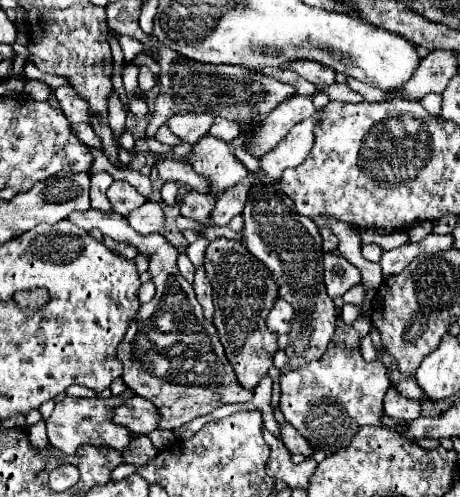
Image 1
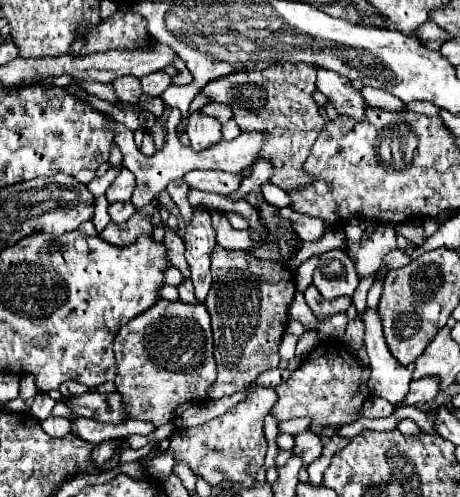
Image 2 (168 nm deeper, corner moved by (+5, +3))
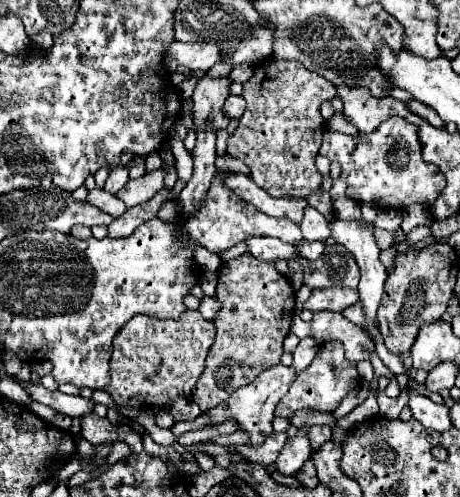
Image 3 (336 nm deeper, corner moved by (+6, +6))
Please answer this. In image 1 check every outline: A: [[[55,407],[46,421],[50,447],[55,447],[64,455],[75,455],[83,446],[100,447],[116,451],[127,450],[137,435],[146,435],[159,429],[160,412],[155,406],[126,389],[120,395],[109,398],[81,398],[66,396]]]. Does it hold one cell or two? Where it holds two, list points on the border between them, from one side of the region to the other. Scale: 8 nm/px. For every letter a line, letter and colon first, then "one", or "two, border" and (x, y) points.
A: two, border (135, 396), (115, 409), (113, 419), (118, 423), (124, 423), (137, 434)

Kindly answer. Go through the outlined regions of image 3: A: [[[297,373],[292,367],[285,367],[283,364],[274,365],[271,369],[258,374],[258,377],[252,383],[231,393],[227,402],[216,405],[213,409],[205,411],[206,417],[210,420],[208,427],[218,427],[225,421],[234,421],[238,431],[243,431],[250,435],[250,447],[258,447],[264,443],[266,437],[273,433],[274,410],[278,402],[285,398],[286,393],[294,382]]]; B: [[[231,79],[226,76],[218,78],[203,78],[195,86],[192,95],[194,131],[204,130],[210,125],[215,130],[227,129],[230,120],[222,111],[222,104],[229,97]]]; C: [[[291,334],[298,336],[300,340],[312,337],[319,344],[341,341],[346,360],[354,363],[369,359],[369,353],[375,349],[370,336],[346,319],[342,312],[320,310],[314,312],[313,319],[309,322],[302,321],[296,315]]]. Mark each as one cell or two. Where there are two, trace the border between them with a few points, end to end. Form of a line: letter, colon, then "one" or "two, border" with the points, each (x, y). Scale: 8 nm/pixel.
A: one
B: one
C: one

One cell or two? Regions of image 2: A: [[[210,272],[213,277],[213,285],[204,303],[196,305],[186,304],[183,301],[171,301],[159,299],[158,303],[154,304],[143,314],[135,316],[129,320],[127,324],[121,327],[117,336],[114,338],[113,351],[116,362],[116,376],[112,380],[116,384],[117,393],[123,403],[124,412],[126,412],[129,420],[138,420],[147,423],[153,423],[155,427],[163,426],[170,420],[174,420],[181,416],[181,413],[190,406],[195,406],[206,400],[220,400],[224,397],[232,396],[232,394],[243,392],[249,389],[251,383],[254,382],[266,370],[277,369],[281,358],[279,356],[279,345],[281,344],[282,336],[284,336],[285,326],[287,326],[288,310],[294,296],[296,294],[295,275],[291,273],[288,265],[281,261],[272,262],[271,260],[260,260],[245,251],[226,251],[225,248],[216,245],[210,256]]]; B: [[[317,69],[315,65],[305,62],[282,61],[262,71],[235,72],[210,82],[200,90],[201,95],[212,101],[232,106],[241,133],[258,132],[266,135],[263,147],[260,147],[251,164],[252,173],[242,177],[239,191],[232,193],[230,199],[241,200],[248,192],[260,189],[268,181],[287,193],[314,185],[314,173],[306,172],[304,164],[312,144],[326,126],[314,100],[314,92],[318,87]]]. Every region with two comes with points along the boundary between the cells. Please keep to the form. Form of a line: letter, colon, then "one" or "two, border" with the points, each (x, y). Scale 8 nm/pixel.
A: two, border (204, 303), (209, 314), (216, 372), (215, 379), (206, 389), (207, 399)
B: two, border (254, 161), (263, 160), (271, 164), (271, 174), (267, 178), (268, 180)

